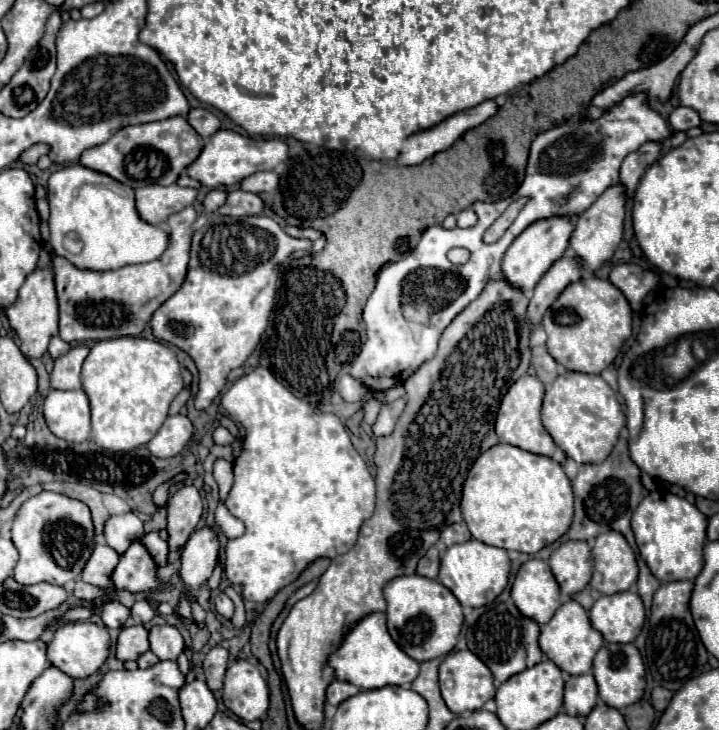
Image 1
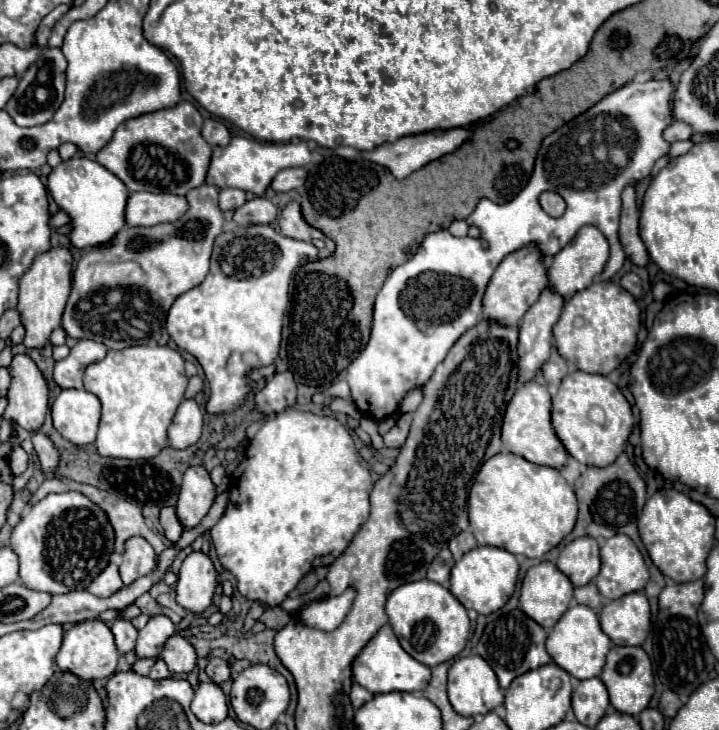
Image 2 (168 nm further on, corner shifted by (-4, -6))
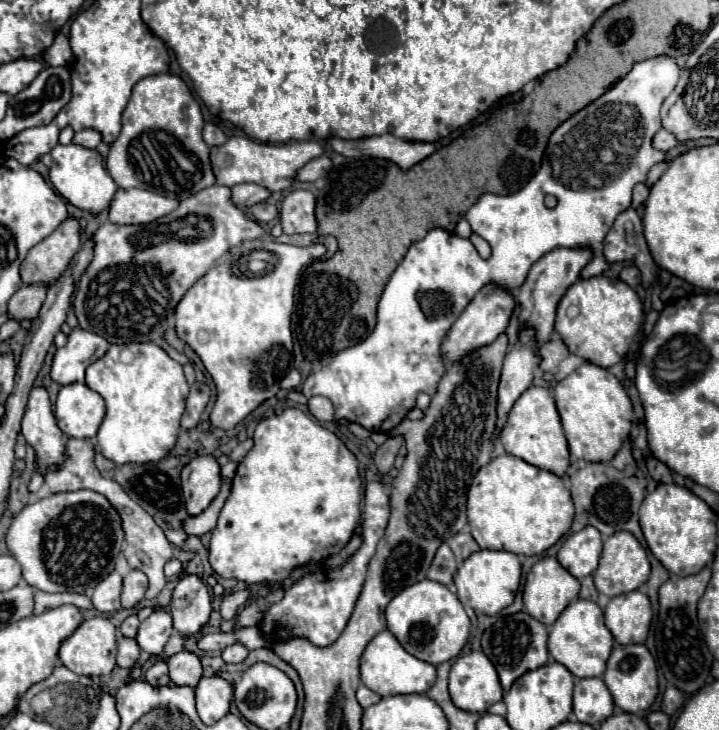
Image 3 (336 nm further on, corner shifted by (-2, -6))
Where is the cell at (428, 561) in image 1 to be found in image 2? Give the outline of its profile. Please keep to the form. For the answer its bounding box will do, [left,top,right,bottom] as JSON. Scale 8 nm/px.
[426,548,454,584]

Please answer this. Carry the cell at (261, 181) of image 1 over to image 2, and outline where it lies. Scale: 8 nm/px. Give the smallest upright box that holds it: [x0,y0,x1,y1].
[272,168,306,192]

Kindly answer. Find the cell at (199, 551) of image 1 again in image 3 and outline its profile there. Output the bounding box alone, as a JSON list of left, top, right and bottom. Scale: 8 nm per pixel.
[170,576,212,636]

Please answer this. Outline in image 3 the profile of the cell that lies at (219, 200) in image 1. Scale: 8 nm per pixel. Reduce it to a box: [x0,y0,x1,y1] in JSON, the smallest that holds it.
[232,184,272,208]

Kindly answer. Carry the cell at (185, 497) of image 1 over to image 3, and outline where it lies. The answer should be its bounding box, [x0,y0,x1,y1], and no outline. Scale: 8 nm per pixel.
[182,456,220,514]

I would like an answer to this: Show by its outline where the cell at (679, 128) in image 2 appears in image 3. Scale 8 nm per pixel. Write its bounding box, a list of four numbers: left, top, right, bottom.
[652,130,678,152]

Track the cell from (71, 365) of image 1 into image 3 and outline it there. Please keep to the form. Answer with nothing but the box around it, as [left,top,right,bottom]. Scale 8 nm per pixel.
[52,328,108,386]

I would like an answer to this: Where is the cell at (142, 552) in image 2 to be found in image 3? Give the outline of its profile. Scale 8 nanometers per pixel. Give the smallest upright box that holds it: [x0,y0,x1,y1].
[122,570,148,610]

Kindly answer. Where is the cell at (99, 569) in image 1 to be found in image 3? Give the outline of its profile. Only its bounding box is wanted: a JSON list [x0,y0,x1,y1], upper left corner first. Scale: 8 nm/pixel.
[92,572,122,612]

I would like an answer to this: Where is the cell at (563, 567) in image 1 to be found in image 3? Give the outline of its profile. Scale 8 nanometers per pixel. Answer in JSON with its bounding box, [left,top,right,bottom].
[558,526,602,580]

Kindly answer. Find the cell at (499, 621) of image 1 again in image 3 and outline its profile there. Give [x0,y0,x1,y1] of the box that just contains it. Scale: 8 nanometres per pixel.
[482,612,548,692]

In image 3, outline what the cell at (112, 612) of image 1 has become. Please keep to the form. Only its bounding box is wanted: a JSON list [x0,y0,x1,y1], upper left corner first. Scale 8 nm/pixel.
[118,634,140,668]

